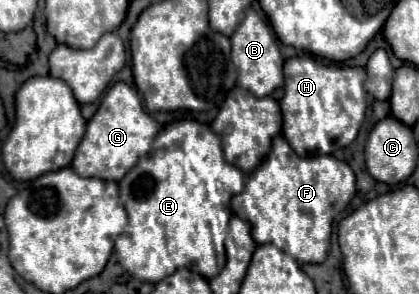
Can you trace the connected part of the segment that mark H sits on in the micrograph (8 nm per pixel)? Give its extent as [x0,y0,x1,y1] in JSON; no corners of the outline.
[281,55,367,155]

